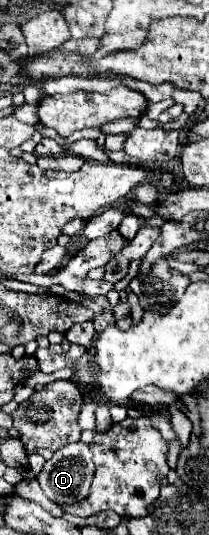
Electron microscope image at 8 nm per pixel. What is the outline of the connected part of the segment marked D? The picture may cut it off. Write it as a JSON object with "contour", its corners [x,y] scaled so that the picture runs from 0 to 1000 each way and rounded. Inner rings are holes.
{"contour":[[[392,824],[325,828],[287,843],[249,850],[239,862],[211,865],[211,877],[182,884],[182,903],[220,929],[278,944],[344,944],[373,936],[402,936],[431,918],[431,903],[450,892],[450,865],[440,865],[440,843]]]}

